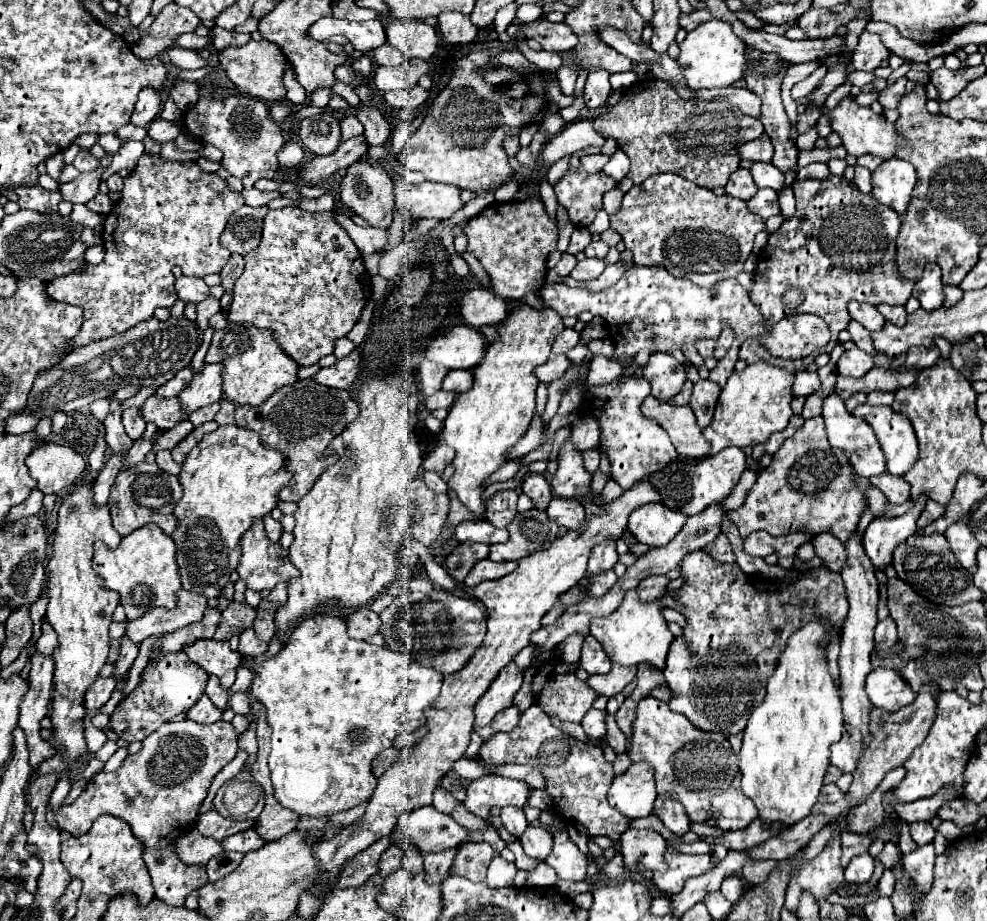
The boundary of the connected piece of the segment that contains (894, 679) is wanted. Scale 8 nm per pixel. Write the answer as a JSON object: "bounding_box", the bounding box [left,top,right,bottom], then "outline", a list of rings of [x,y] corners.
{"bounding_box":[865,668,917,712],"outline":[[[889,668],[871,670],[871,674],[867,676],[865,690],[869,694],[869,700],[877,702],[877,706],[885,712],[897,712],[917,698],[909,684],[901,682],[897,672]]]}

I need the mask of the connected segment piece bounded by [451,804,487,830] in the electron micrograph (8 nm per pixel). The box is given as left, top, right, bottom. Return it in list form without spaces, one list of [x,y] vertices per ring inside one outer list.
[[[462,804],[453,810],[451,816],[459,825],[467,828],[468,830],[481,830],[487,827],[481,819],[467,811]]]

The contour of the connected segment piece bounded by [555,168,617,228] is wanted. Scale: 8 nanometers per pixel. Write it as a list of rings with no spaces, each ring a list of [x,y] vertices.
[[[583,168],[567,172],[557,184],[557,202],[569,212],[569,220],[577,226],[591,226],[597,210],[601,210],[601,198],[607,190],[615,188],[617,182],[603,172],[585,174]]]

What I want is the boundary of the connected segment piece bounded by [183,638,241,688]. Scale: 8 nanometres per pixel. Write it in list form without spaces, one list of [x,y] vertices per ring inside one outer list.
[[[213,638],[195,640],[183,648],[187,656],[199,664],[207,674],[215,674],[223,688],[231,688],[235,682],[235,670],[241,664],[241,654],[231,650],[229,642],[215,642]]]

